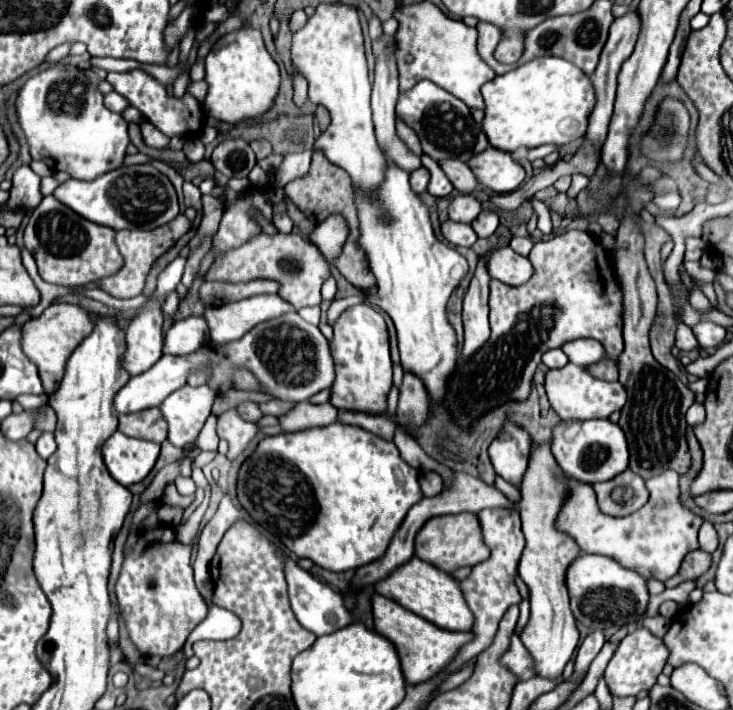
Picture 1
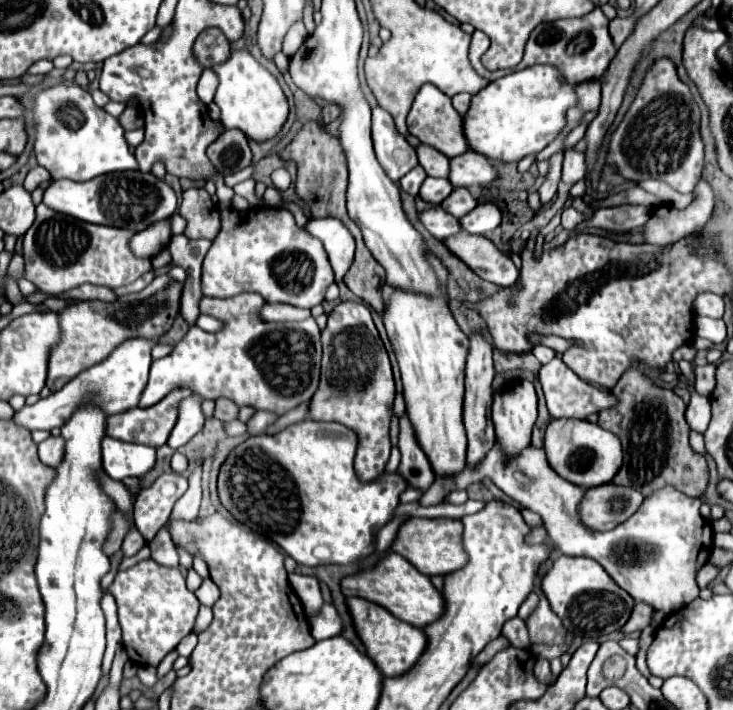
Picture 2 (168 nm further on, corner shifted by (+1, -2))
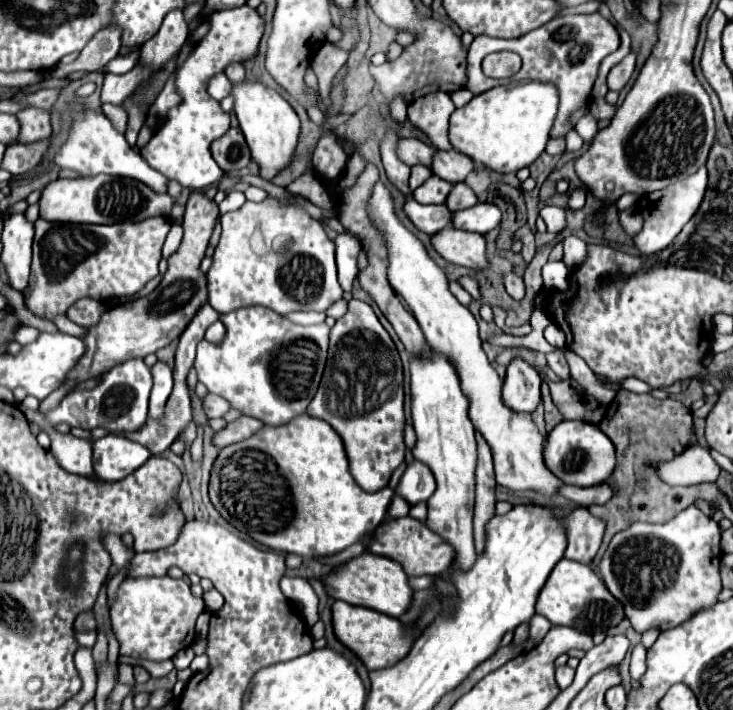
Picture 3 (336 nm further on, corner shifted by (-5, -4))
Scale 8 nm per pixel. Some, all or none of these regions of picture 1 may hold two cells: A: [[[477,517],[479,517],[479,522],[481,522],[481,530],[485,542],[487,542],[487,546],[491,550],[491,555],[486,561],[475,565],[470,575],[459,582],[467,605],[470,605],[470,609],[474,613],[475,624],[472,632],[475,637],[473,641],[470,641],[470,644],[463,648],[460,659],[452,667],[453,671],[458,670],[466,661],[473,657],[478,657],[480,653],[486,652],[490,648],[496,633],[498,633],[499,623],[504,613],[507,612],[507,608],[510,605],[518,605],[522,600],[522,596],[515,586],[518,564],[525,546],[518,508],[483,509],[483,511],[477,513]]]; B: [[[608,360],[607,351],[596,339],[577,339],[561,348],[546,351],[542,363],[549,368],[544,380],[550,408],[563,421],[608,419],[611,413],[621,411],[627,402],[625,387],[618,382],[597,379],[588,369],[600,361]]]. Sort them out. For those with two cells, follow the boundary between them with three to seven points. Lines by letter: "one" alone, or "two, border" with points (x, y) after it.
A: one
B: two, border (561, 348), (568, 361), (559, 368), (551, 368), (549, 370)

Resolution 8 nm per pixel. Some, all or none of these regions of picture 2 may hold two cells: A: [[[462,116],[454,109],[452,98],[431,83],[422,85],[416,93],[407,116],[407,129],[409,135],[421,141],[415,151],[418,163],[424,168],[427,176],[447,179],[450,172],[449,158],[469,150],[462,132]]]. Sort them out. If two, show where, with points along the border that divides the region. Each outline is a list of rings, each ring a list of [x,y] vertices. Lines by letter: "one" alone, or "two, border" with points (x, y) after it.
A: two, border (421, 143), (424, 142), (433, 146), (448, 158)

